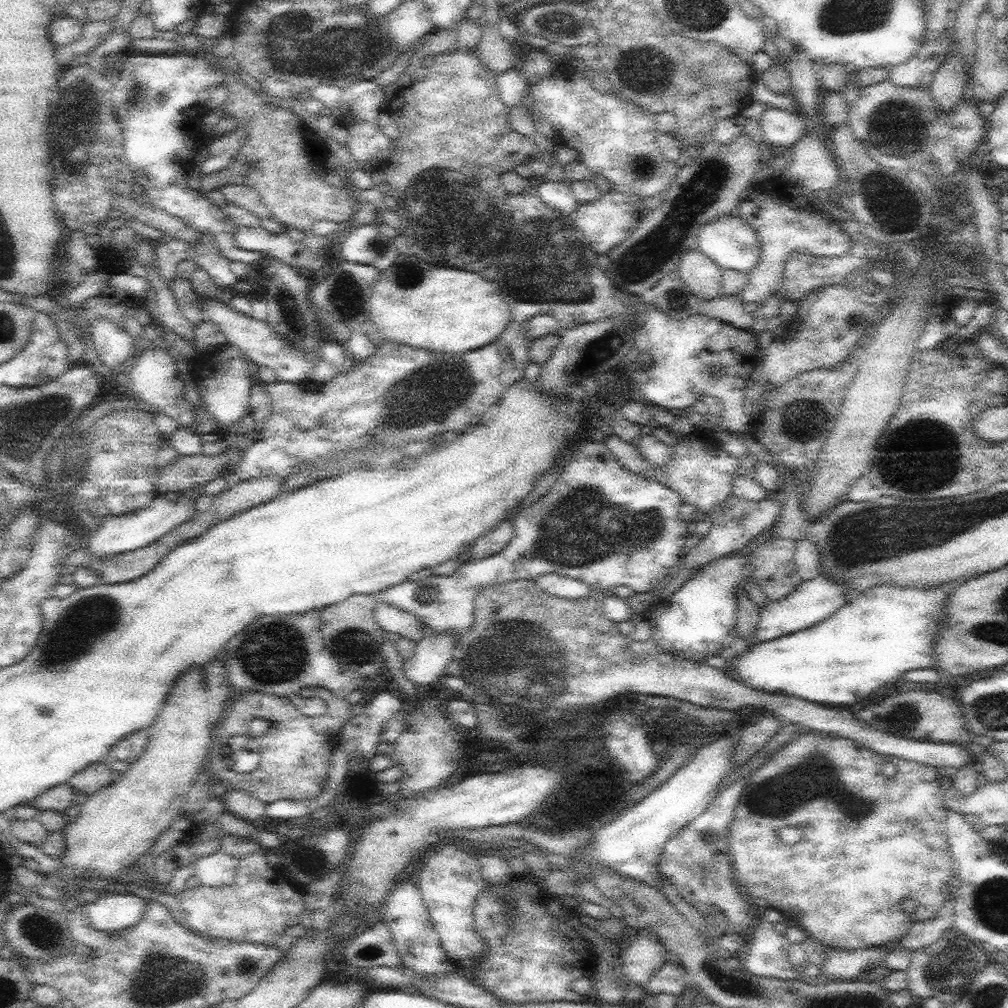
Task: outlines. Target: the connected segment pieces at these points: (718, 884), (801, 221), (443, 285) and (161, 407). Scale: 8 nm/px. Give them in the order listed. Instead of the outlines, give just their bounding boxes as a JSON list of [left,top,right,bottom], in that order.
[[659,778,759,934],[738,174,854,307],[368,252,513,355],[126,347,195,431]]

